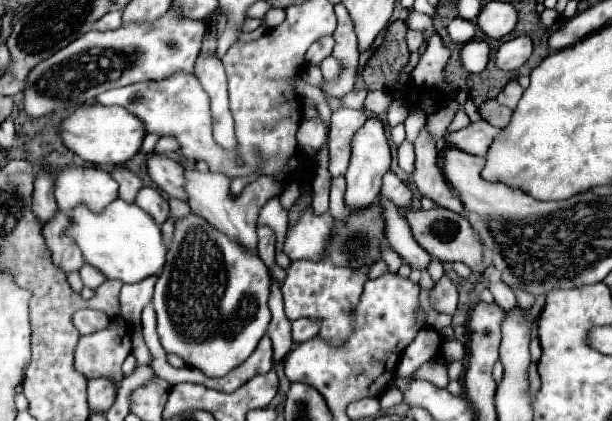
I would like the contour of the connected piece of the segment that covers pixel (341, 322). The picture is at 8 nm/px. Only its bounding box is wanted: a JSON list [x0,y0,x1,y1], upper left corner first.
[281,199,387,345]

